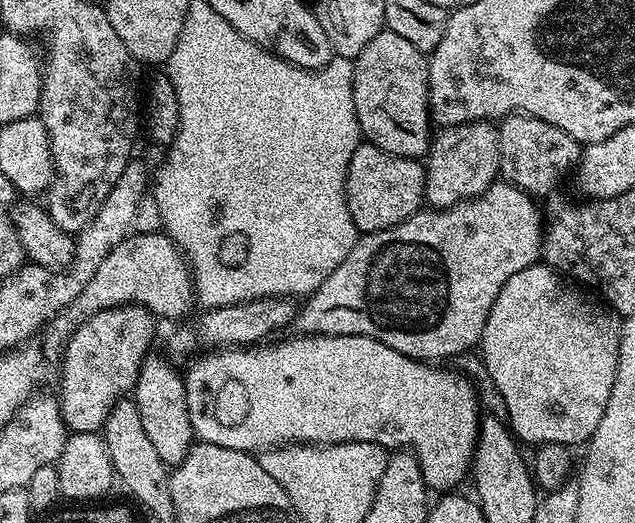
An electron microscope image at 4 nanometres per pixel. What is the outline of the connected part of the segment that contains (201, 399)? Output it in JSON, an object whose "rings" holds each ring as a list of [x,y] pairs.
{"rings":[[[303,335],[297,339],[281,339],[265,341],[252,349],[221,349],[216,353],[205,353],[194,358],[188,364],[189,372],[184,372],[185,388],[187,389],[187,409],[191,417],[194,436],[200,442],[211,445],[223,445],[227,449],[260,453],[268,448],[290,443],[311,443],[328,445],[331,443],[373,443],[386,449],[408,449],[419,461],[423,469],[426,488],[433,493],[449,493],[461,483],[461,478],[470,474],[473,466],[473,452],[477,450],[477,391],[465,379],[460,379],[445,365],[430,365],[428,362],[412,359],[387,345],[383,341],[375,341],[366,335]]]}

